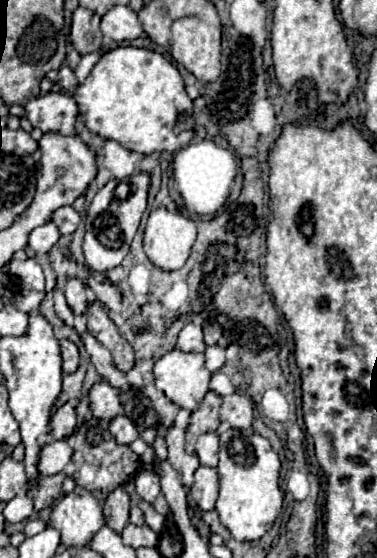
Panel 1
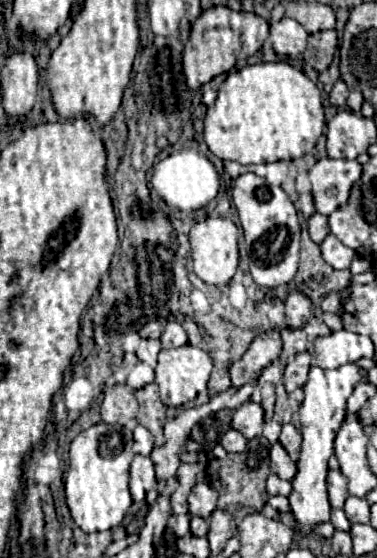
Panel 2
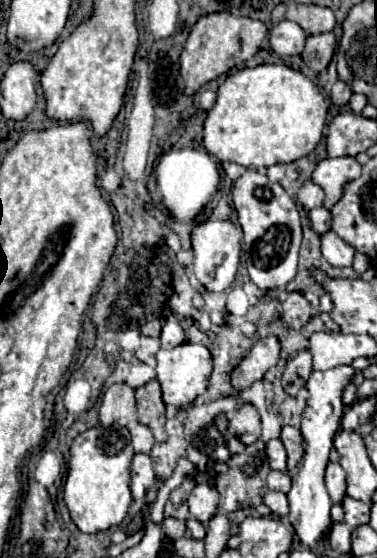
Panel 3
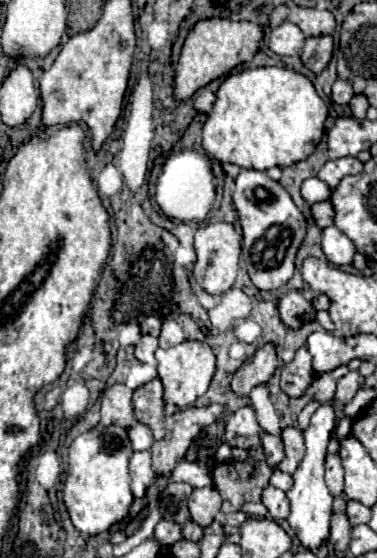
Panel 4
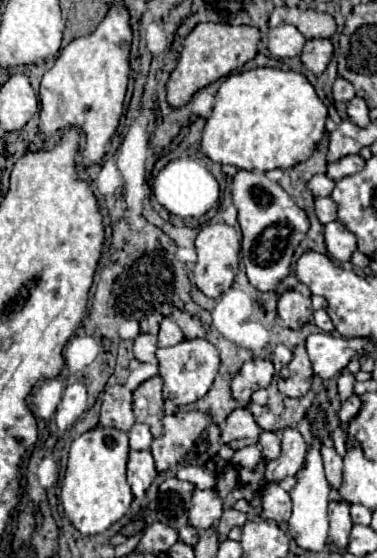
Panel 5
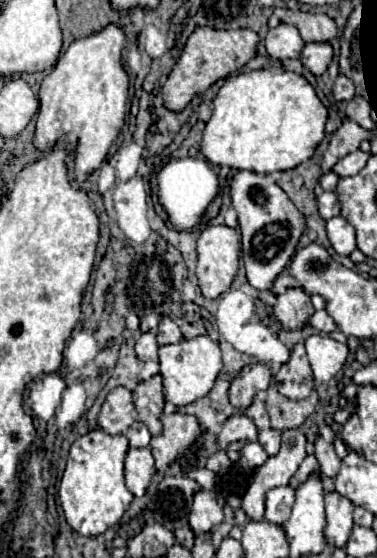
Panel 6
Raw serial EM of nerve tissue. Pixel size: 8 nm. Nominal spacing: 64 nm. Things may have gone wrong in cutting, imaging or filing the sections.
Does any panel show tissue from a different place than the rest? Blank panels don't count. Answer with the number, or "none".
none

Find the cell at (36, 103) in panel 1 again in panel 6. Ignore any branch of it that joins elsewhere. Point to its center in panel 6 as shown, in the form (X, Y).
(346, 141)

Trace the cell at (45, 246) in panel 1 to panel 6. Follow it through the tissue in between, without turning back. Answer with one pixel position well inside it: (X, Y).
(342, 235)

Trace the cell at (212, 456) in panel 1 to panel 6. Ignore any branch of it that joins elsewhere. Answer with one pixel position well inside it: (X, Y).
(139, 436)

